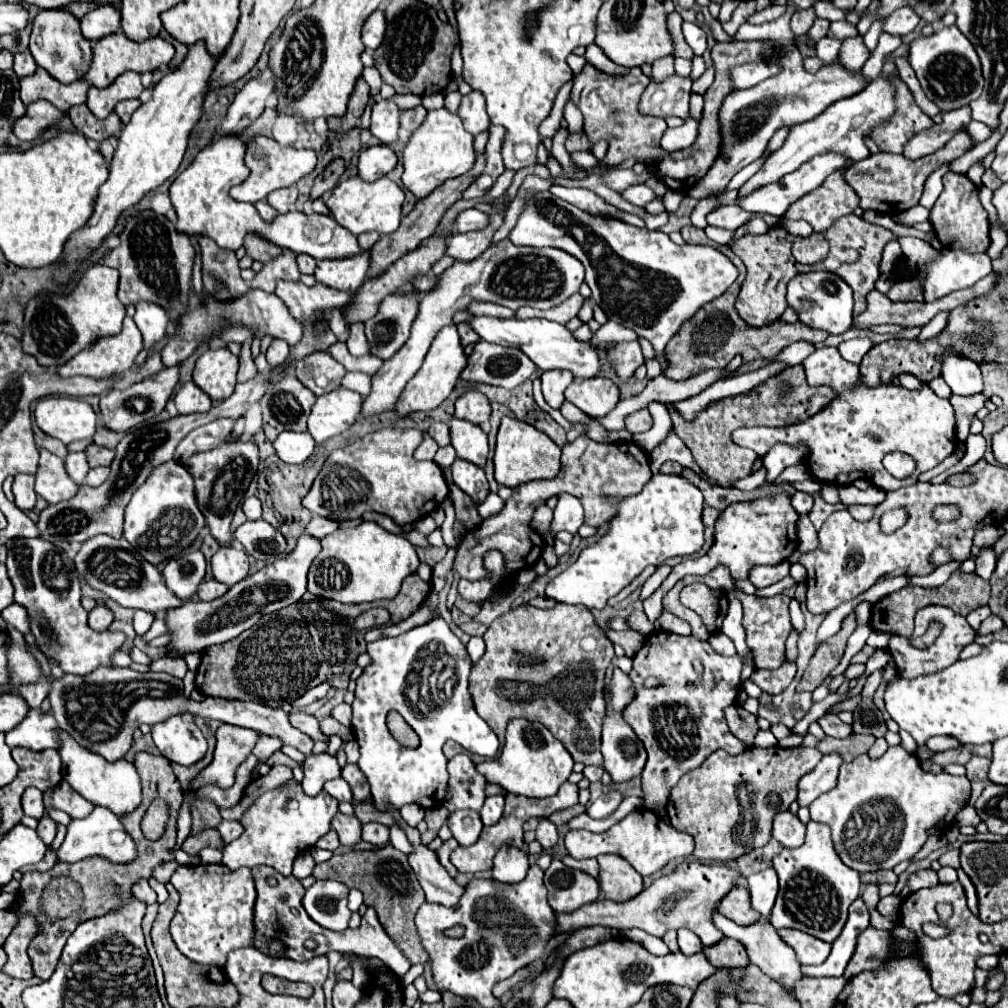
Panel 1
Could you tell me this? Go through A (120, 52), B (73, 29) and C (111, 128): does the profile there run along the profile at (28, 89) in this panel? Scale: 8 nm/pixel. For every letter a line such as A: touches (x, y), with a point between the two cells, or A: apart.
A: touches (87, 81)
B: touches (57, 78)
C: touches (73, 106)

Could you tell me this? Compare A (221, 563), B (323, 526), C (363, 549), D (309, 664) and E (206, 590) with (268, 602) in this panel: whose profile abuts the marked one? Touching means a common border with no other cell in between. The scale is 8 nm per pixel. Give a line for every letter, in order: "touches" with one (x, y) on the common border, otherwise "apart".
A: touches (239, 581)
B: touches (312, 535)
C: touches (311, 565)
D: touches (254, 624)
E: touches (215, 598)

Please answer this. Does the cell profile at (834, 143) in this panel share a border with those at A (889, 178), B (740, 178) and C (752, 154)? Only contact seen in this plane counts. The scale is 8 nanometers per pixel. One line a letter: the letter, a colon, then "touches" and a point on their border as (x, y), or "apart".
A: touches (861, 159)
B: touches (755, 173)
C: touches (829, 105)

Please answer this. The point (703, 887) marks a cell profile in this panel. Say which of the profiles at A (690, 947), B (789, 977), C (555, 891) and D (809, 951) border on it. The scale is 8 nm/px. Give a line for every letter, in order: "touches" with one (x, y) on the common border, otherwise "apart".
A: touches (695, 934)
B: touches (713, 923)
C: touches (579, 908)
D: apart

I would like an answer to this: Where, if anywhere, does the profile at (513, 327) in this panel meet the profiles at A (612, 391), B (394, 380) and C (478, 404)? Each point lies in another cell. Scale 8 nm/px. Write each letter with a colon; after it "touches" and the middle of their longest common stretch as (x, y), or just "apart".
A: touches (586, 378)
B: touches (456, 314)
C: apart

